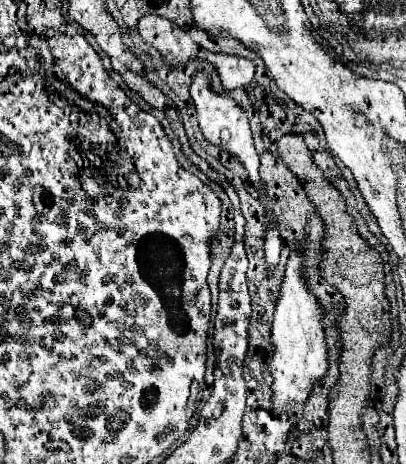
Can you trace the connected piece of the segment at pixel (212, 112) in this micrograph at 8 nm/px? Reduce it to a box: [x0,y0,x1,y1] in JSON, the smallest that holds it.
[191,71,263,193]

